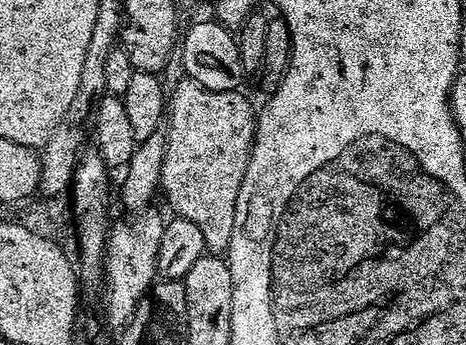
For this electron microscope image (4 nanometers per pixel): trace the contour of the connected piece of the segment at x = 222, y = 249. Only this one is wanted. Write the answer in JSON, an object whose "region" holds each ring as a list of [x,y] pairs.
{"region":[[[184,77],[169,98],[167,155],[163,161],[161,190],[164,195],[167,193],[178,217],[193,220],[193,224],[201,228],[208,251],[215,256],[226,255],[233,244],[239,197],[255,153],[257,109],[245,95],[243,92],[213,92],[192,78]]]}

